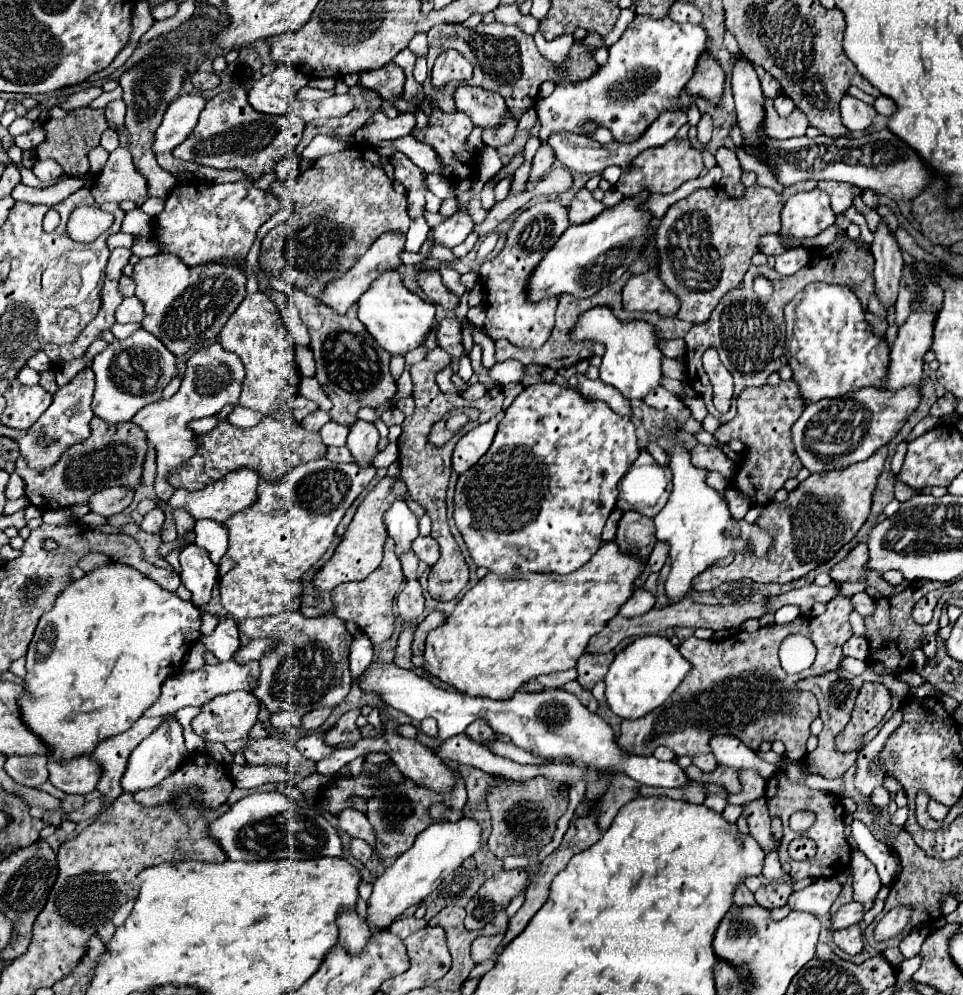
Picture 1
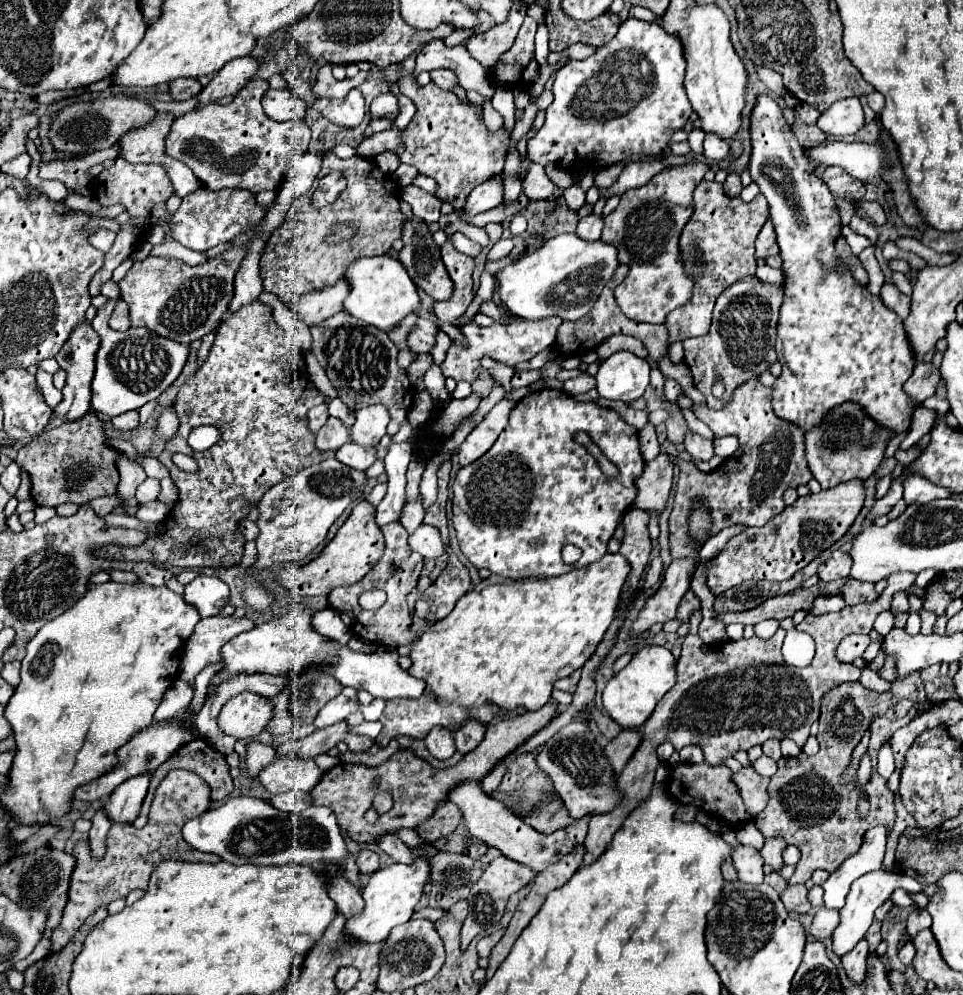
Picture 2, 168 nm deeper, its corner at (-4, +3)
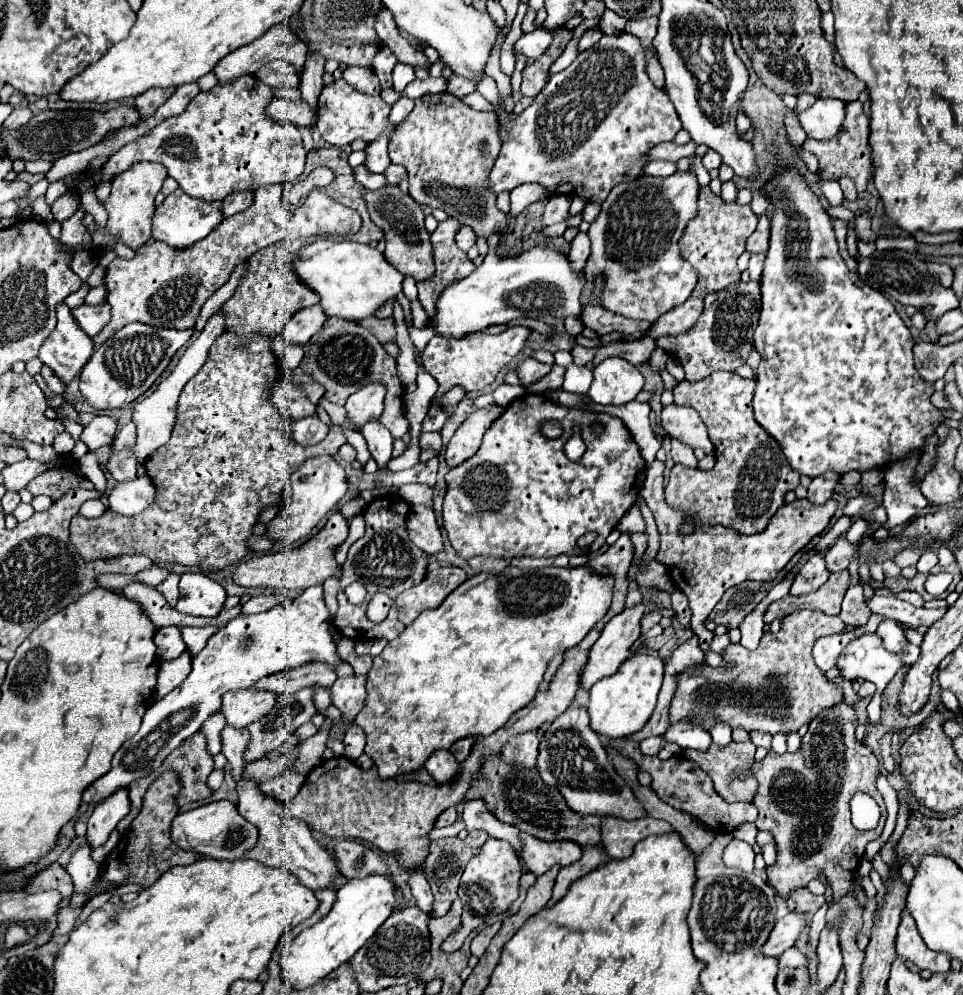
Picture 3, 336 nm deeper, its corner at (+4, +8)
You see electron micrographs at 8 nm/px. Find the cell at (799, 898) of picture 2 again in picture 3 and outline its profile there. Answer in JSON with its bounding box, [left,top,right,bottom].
[788,888,824,914]

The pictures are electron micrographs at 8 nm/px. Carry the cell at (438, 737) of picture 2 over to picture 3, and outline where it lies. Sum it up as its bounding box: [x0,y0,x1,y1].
[424,750,458,784]

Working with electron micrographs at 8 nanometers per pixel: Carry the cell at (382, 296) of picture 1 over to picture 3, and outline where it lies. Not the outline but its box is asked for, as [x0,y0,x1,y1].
[294,240,404,320]

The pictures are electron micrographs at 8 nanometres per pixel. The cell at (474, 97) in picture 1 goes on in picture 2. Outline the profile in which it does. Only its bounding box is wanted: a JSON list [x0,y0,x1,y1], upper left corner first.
[430,69,458,91]

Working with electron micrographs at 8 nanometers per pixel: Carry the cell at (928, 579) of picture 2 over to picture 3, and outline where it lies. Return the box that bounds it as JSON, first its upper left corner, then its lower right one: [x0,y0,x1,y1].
[916,550,937,574]

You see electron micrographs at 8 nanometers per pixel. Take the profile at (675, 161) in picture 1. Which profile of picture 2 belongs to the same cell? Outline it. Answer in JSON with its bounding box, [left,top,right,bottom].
[602,163,710,323]

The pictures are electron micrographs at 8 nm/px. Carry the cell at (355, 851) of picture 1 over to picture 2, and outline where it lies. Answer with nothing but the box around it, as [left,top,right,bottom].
[356,849,380,875]

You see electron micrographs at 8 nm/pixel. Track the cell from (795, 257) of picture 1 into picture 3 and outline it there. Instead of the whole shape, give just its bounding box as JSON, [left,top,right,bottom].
[748,254,766,280]

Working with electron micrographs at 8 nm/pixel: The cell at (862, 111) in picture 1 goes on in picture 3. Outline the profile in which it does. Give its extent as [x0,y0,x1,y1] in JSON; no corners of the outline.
[800,98,846,140]

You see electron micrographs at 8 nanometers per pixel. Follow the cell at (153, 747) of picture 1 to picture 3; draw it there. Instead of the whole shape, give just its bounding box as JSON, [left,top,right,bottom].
[86,788,130,848]

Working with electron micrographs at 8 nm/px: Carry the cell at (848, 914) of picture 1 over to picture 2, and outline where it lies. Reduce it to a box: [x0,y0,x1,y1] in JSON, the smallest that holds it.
[806,907,840,941]

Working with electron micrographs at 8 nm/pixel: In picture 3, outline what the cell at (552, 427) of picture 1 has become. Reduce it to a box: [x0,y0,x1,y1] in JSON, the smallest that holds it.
[444,394,646,560]

